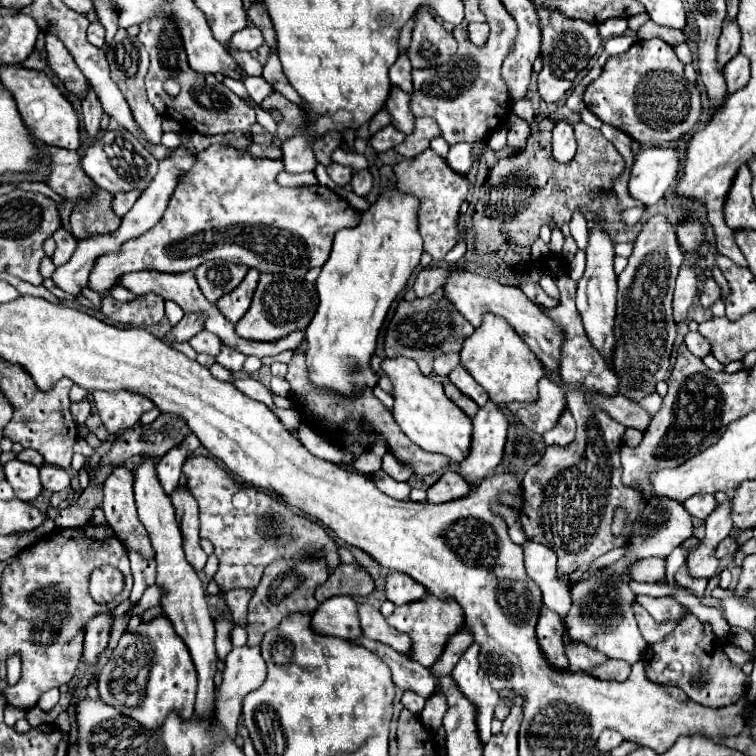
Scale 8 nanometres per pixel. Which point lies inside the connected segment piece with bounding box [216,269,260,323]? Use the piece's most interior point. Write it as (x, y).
(234, 305)

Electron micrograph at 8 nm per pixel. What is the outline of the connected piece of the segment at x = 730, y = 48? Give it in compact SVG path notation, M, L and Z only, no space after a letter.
M724 21L724 31L718 39L718 49L716 49L716 63L720 69L740 51L740 29L738 23L728 23Z

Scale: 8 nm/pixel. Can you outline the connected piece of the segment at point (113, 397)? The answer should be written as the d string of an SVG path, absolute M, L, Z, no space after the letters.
M94 391L92 395L100 411L100 419L110 433L134 427L142 413L154 407L148 397L130 391Z

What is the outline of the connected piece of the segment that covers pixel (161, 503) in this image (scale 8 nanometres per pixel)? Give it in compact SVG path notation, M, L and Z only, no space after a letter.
M146 457L142 459L142 465L136 471L134 479L134 495L136 495L136 505L138 505L138 517L142 525L148 531L150 543L154 547L154 559L158 563L158 577L156 585L162 589L162 599L160 607L164 615L172 621L176 633L182 637L186 643L192 661L198 671L198 695L196 695L196 713L200 717L208 715L212 709L212 699L214 699L214 673L216 673L216 649L214 649L214 619L210 615L208 603L206 603L206 593L204 587L192 569L192 565L184 557L182 549L182 539L180 539L180 529L176 523L176 511L170 503L170 497L160 491L160 483L156 483L156 459Z

